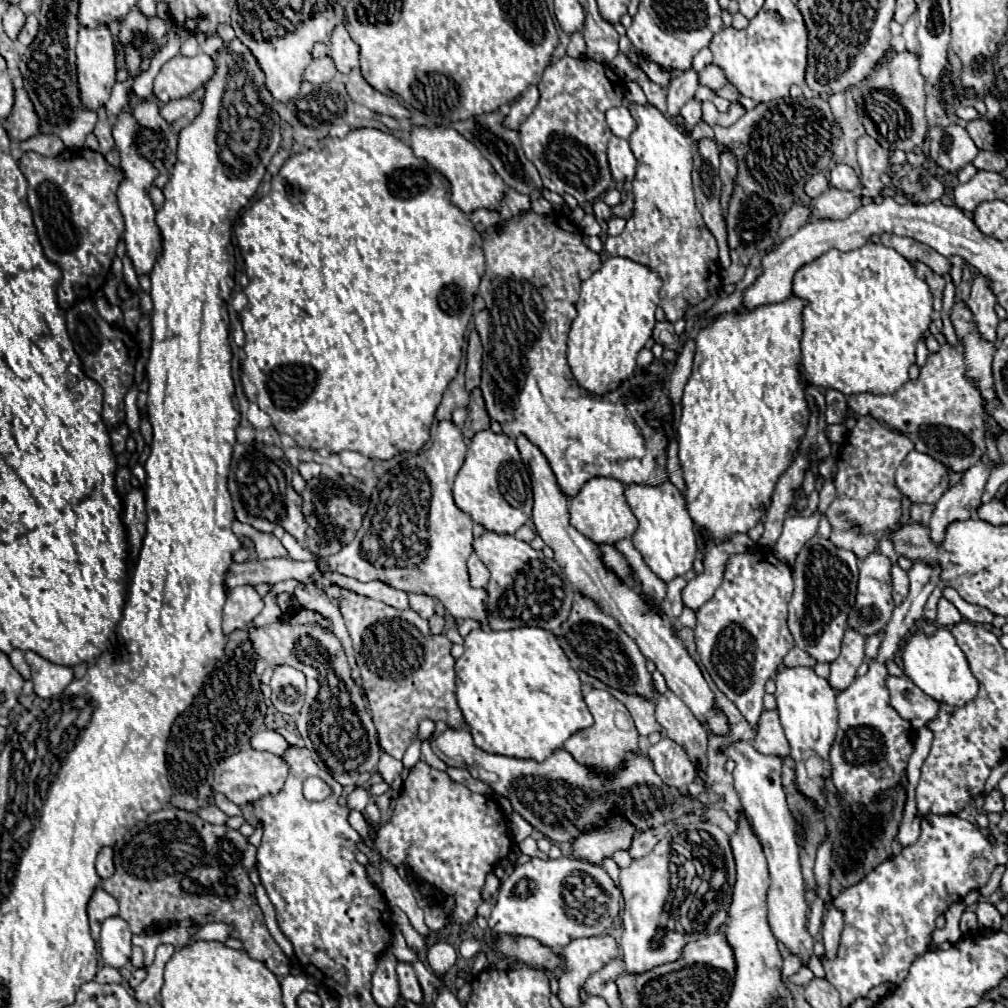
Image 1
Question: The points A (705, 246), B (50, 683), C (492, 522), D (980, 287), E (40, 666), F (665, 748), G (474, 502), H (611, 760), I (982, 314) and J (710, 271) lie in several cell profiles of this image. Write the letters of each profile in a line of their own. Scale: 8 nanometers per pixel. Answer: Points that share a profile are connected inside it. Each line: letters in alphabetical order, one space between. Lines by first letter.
A J
B E
C G
D I
F
H

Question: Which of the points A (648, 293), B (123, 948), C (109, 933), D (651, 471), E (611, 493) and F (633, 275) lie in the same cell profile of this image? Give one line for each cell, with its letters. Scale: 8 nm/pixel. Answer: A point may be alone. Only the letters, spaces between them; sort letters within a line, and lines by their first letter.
A F
B C
D
E

